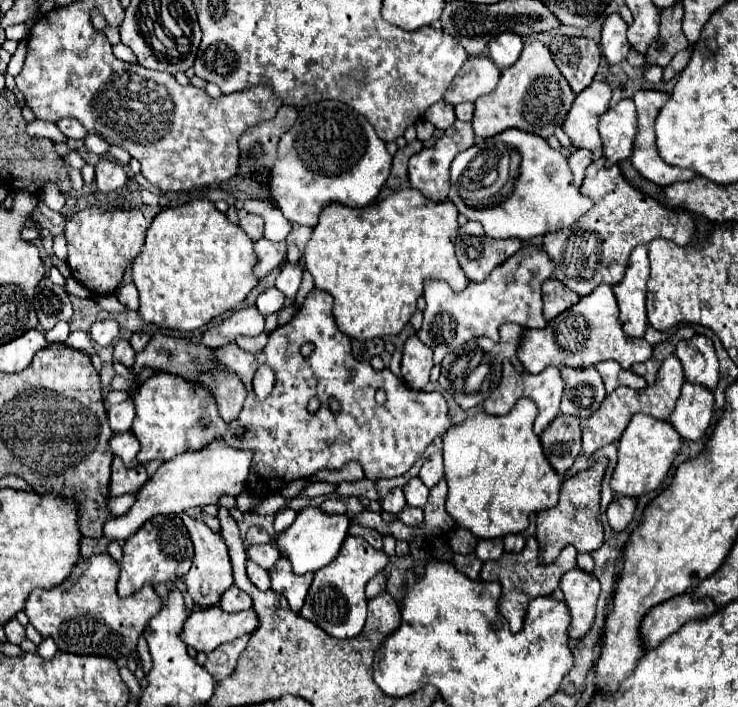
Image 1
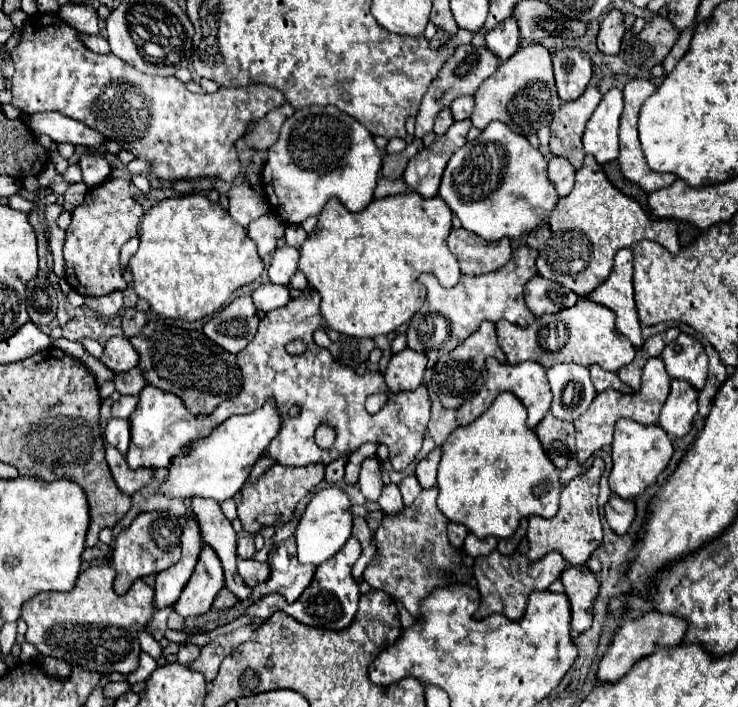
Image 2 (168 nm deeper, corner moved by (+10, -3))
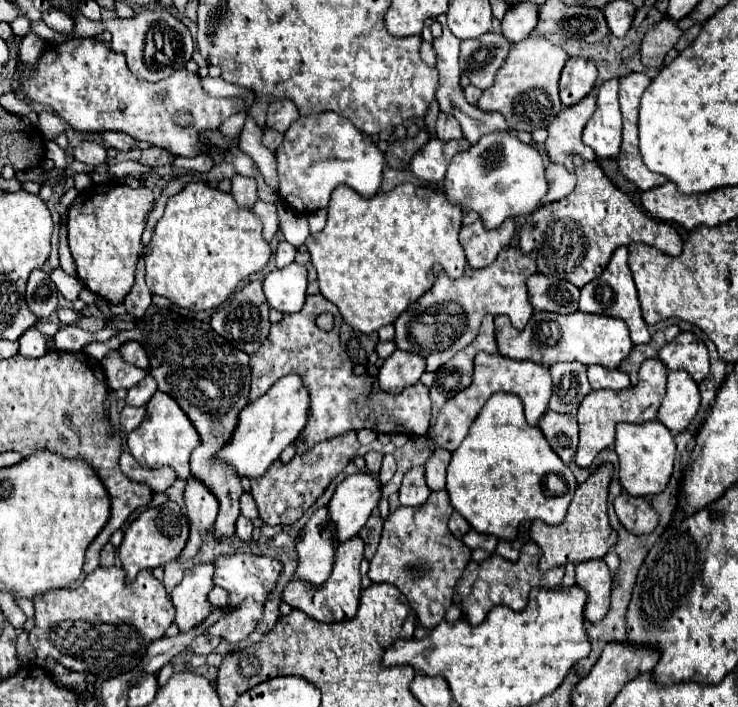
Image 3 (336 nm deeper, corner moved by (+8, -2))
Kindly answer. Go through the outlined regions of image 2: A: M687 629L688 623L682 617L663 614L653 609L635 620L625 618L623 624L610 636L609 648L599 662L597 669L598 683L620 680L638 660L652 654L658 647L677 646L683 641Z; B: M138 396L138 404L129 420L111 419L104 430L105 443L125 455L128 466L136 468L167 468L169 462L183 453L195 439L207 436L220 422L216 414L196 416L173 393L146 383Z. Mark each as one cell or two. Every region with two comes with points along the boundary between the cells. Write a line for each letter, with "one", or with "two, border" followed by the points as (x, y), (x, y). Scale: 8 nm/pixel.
A: one
B: two, border (129, 420), (130, 437), (125, 454)

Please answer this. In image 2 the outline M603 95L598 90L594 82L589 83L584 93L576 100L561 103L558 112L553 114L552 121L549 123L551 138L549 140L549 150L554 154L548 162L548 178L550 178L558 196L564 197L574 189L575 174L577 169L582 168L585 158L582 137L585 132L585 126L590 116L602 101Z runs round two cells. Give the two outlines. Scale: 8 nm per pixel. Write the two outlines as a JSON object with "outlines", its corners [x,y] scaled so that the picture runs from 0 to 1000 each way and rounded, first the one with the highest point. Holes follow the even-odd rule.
{"outlines":[[[[805,116],[780,141],[760,146],[756,158],[744,174],[747,195],[744,212],[753,221],[772,226],[778,238],[790,235],[793,216],[789,194],[799,164],[816,143],[817,134]]],[[[751,219],[743,229],[743,252],[745,252],[756,277],[764,279],[778,267],[782,238],[763,221]]]]}

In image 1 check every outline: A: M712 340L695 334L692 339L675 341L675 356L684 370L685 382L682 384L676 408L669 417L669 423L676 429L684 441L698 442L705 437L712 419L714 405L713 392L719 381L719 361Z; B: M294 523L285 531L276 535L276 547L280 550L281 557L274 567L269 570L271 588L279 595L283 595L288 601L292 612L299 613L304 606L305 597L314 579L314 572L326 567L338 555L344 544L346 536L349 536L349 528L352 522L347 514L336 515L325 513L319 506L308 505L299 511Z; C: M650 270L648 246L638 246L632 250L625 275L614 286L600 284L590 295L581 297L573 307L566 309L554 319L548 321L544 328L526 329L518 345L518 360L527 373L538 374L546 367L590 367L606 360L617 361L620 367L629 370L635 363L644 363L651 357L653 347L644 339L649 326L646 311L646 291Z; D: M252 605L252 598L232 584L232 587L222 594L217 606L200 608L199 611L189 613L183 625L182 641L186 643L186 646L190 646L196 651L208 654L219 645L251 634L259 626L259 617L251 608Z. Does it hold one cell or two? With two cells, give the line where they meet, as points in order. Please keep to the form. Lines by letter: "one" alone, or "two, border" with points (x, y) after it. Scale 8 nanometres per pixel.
A: two, border (685, 381), (702, 384), (712, 392)
B: two, border (281, 556), (284, 555), (287, 558), (291, 568), (297, 574), (313, 572)
C: two, border (612, 286), (611, 289), (618, 306), (621, 328), (628, 336), (642, 338)
D: two, border (218, 604), (227, 612), (251, 608)

